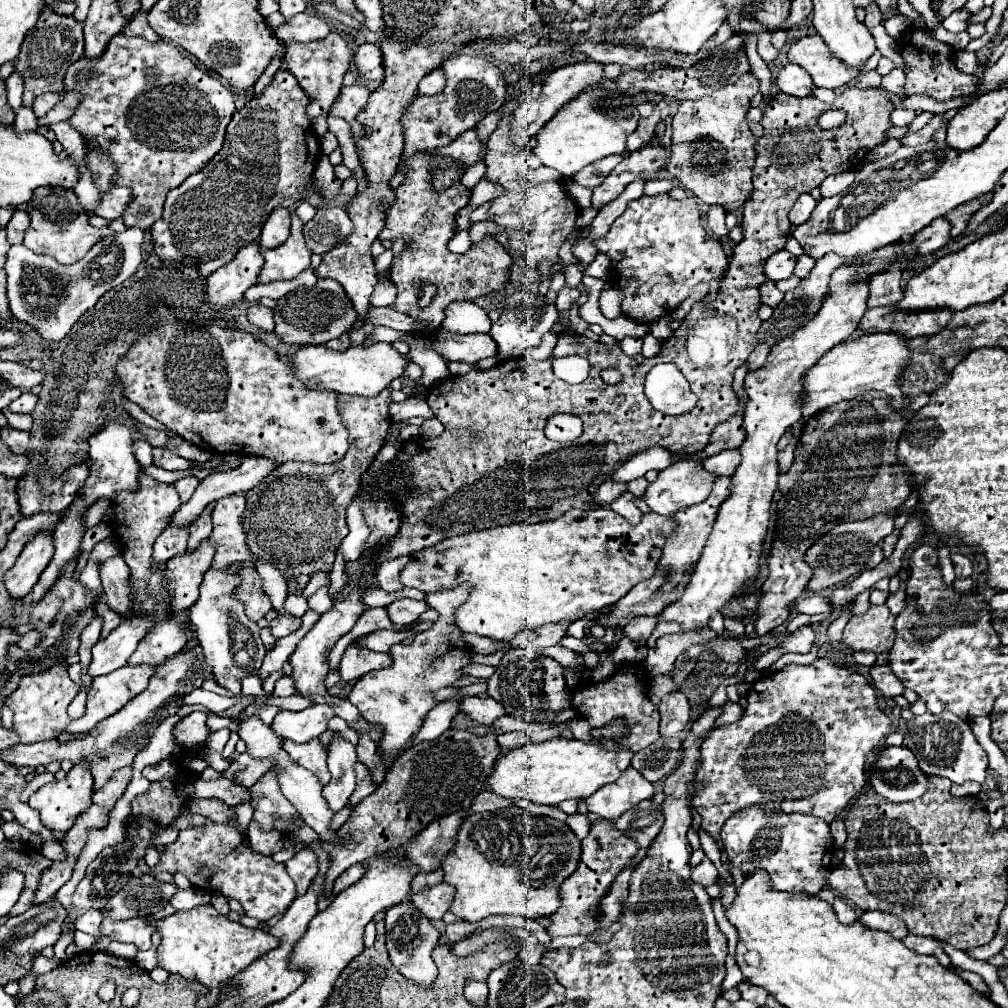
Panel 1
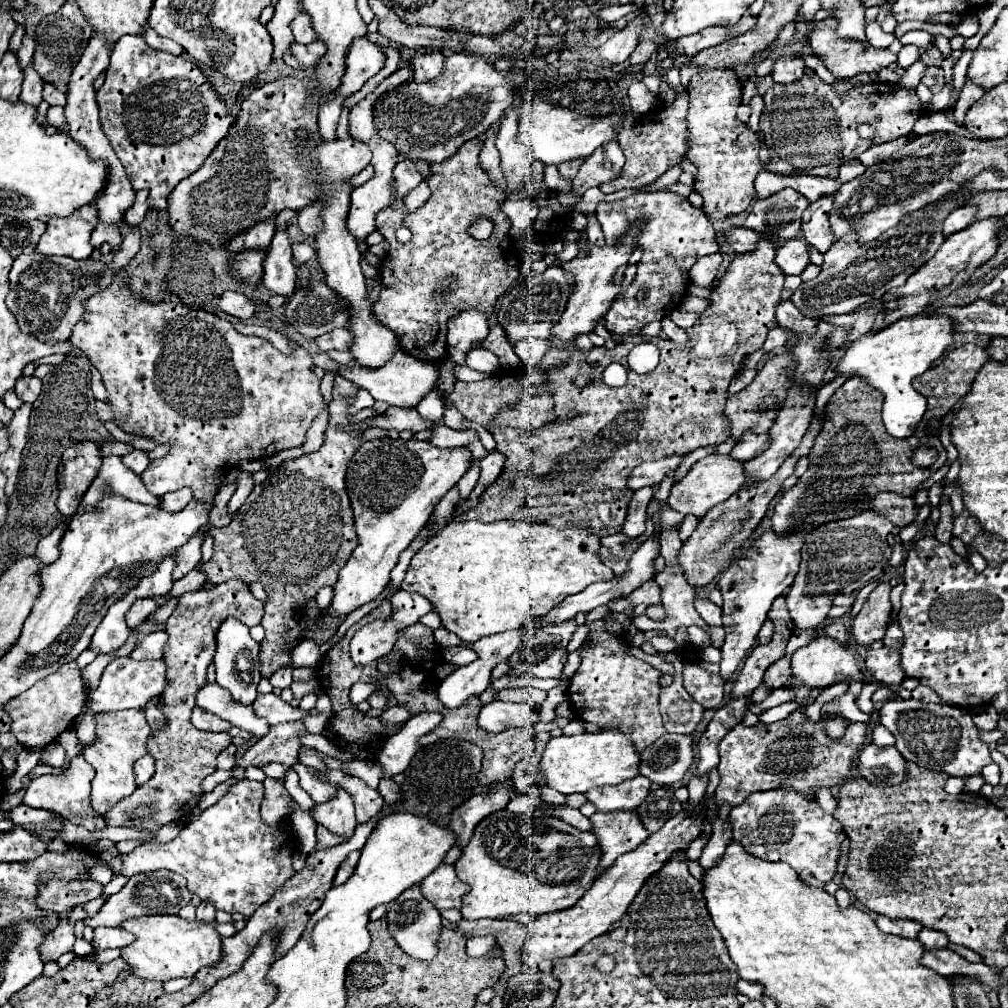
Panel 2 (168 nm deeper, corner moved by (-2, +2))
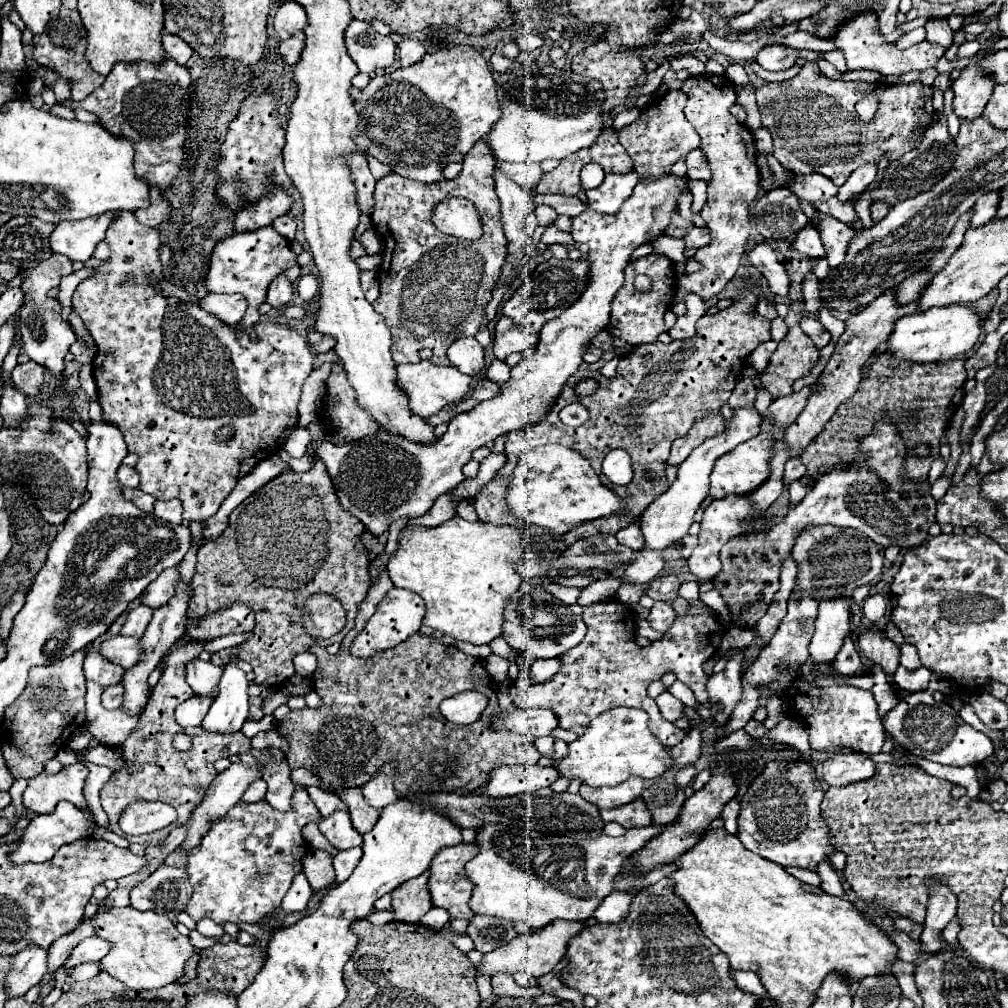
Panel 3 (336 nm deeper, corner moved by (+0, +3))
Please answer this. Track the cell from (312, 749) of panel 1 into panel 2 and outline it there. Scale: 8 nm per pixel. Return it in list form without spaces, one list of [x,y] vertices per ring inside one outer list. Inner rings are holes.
[[[296,763],[294,769],[296,769],[298,777],[300,777],[300,787],[314,799],[314,803],[318,803],[318,805],[320,805],[320,803],[328,803],[330,799],[336,797],[336,787],[318,781],[318,779],[310,773],[310,769],[308,769],[306,765]]]

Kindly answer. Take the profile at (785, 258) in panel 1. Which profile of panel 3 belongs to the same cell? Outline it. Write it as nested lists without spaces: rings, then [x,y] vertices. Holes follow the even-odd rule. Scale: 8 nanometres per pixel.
[[[812,224],[804,226],[804,228],[796,234],[796,238],[794,238],[794,242],[792,242],[792,250],[800,252],[800,254],[806,254],[806,256],[810,256],[810,258],[822,258],[822,256],[826,256],[824,246],[822,246],[822,242],[820,242],[820,236],[818,236],[818,232],[816,232],[816,228],[814,228]]]

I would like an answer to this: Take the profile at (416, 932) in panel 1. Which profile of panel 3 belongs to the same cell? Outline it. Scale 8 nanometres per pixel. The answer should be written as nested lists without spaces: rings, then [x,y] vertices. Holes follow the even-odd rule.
[[[424,872],[416,876],[416,880],[408,880],[392,892],[392,910],[396,916],[394,920],[418,924],[420,918],[432,908],[428,892],[428,876],[430,874]]]

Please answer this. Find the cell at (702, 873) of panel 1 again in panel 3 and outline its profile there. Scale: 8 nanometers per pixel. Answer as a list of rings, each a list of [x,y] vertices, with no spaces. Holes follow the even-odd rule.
[[[730,800],[724,806],[722,814],[720,814],[720,820],[724,822],[724,828],[726,828],[728,834],[736,834],[738,832],[738,828],[736,828],[736,816],[738,816],[738,812],[740,812],[740,802],[738,800]]]

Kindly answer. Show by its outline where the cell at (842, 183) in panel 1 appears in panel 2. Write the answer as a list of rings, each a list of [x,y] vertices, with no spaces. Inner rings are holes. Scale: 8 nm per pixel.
[[[822,197],[822,201],[810,203],[802,217],[802,233],[810,245],[814,245],[822,255],[836,243],[834,231],[830,229],[828,213],[832,209],[834,197]]]

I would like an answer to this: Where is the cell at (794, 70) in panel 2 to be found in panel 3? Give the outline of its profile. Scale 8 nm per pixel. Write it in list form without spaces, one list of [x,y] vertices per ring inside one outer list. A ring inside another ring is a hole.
[[[770,44],[770,46],[764,46],[758,56],[756,56],[756,62],[764,68],[764,70],[770,70],[770,72],[782,72],[782,70],[788,70],[796,64],[798,58],[810,58],[813,62],[822,58],[822,53],[812,50],[794,50],[794,48],[788,48],[788,46],[782,46],[782,44]]]

